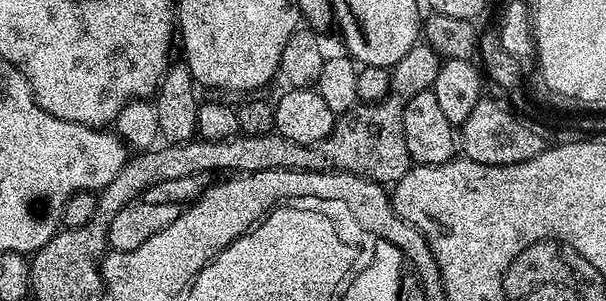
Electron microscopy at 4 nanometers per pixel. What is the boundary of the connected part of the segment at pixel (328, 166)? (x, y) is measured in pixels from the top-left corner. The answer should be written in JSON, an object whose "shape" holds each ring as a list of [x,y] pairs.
{"shape":[[[424,45],[428,46],[412,46],[410,52],[406,52],[406,56],[402,56],[402,60],[391,67],[390,85],[383,98],[371,104],[357,105],[355,110],[339,115],[330,136],[326,136],[318,144],[294,144],[294,140],[286,140],[286,136],[275,132],[262,136],[241,133],[237,137],[218,142],[193,140],[173,145],[164,144],[131,157],[122,172],[118,172],[118,176],[104,190],[99,191],[95,213],[104,217],[104,220],[111,220],[120,209],[131,207],[151,185],[192,175],[205,176],[211,170],[228,170],[224,172],[235,172],[237,175],[267,170],[341,170],[347,174],[369,178],[371,182],[400,182],[402,176],[412,171],[414,165],[410,148],[406,148],[404,109],[410,100],[414,100],[414,96],[418,96],[418,92],[431,90],[442,61],[435,45]]]}

